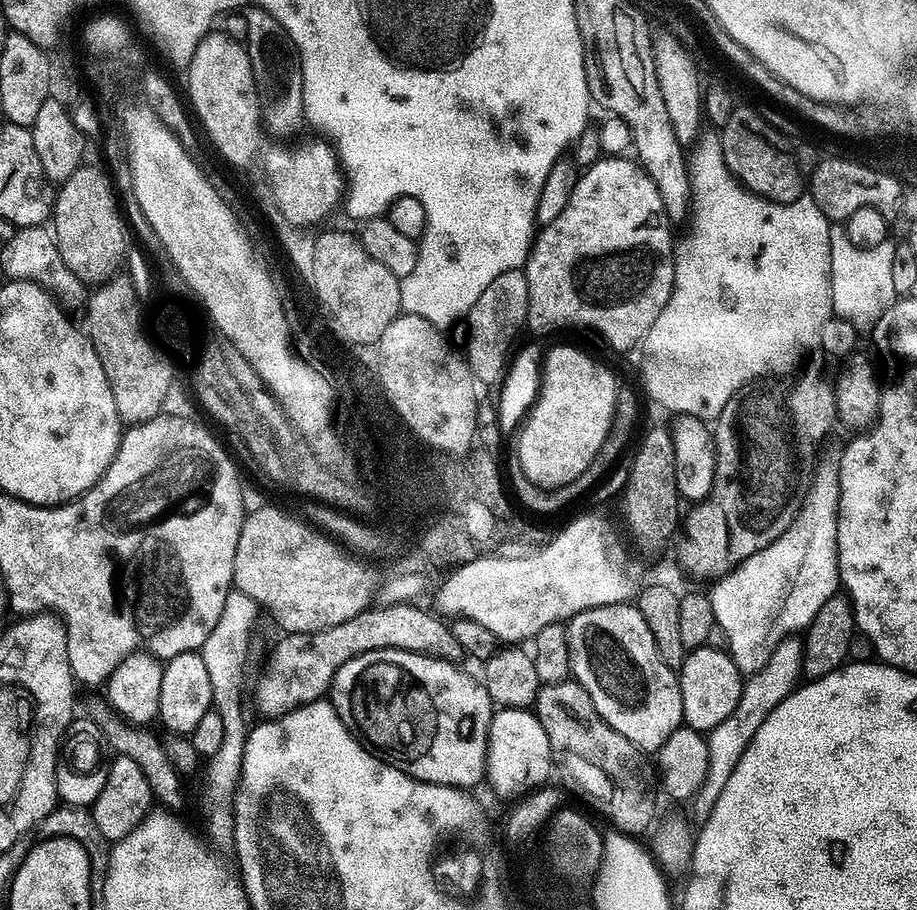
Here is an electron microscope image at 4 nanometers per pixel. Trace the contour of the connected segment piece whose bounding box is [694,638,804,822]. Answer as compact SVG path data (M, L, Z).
M789 638L778 642L774 654L770 654L770 662L766 662L762 670L745 679L742 698L738 698L738 706L734 706L734 714L730 714L726 722L718 722L718 726L714 726L712 731L707 733L708 773L704 785L694 795L697 821L703 822L710 814L714 802L718 802L718 794L722 794L722 786L726 786L730 774L734 774L734 766L738 766L738 758L742 758L746 746L750 746L750 738L758 734L758 726L766 722L770 710L774 710L774 706L778 706L778 702L785 700L801 683L803 658L804 645L799 639Z

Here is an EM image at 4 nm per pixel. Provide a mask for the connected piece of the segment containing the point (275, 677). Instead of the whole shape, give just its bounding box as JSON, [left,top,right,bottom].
[256,604,465,718]

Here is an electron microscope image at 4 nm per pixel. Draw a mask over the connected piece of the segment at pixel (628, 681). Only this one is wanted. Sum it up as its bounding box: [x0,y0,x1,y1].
[566,602,684,752]

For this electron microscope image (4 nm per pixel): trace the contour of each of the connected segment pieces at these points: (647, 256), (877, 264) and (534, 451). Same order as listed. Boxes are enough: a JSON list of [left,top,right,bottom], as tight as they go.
[[524,156,674,352],[830,223,898,330],[515,344,617,490]]

